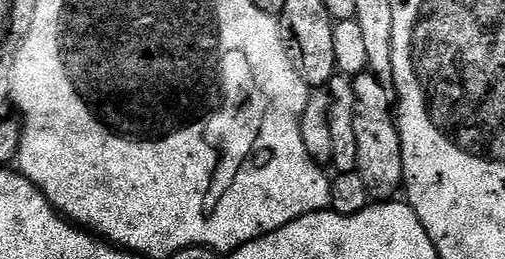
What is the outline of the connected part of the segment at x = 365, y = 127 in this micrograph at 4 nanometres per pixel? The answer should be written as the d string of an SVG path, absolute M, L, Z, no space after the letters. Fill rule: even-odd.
M368 70L354 77L355 81L355 129L357 130L357 162L369 194L379 202L392 199L395 191L403 188L403 155L399 126L393 108L387 105L388 89L381 86L379 77Z

